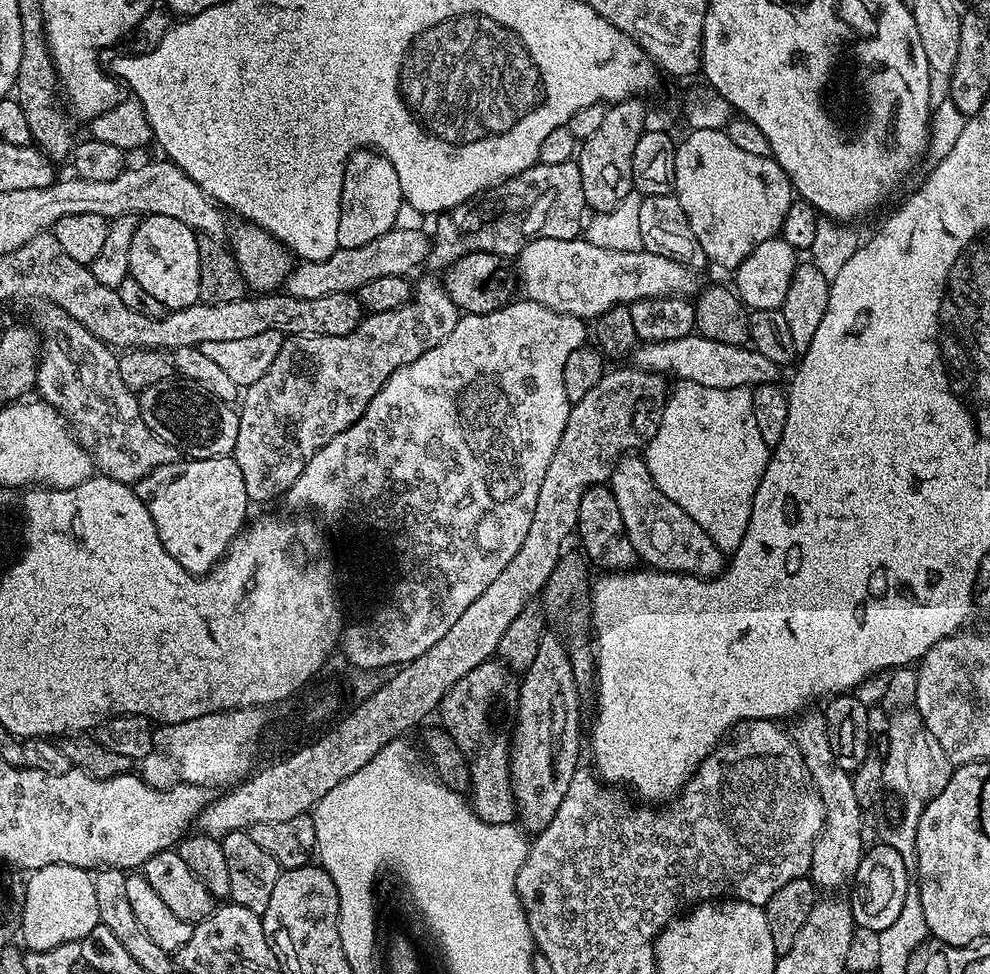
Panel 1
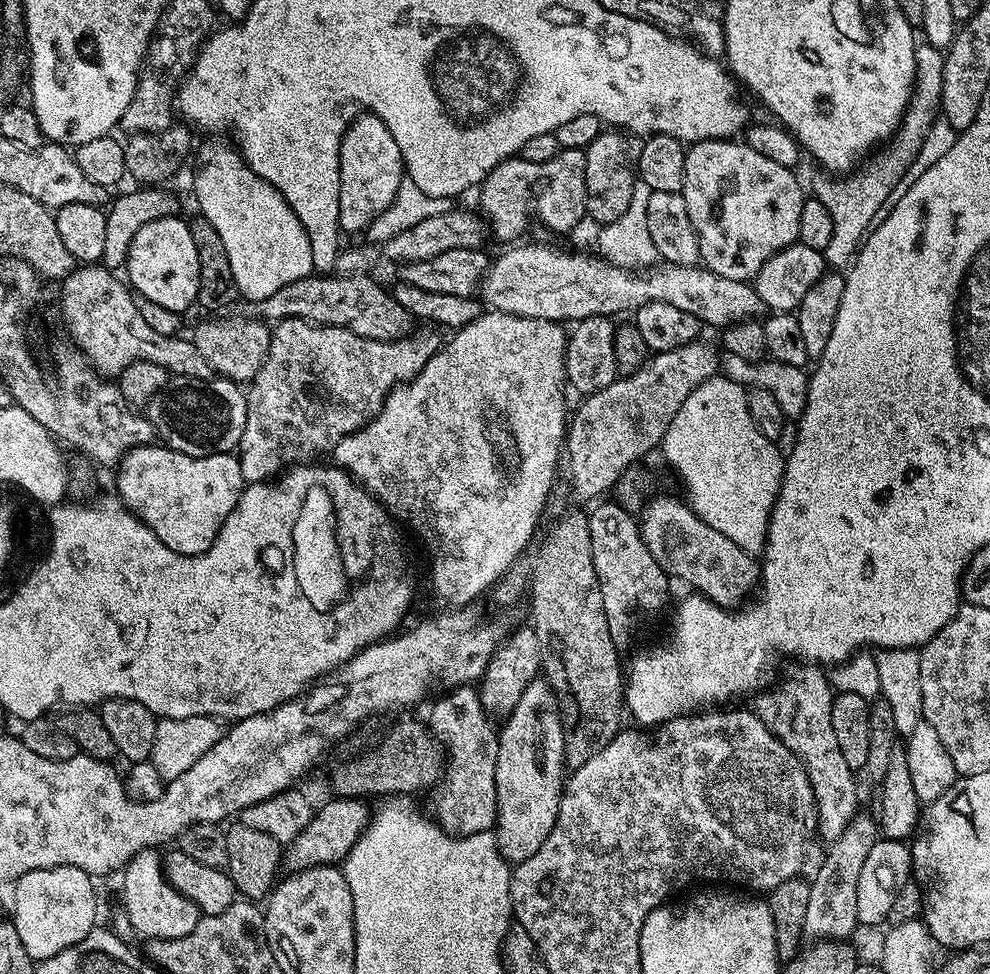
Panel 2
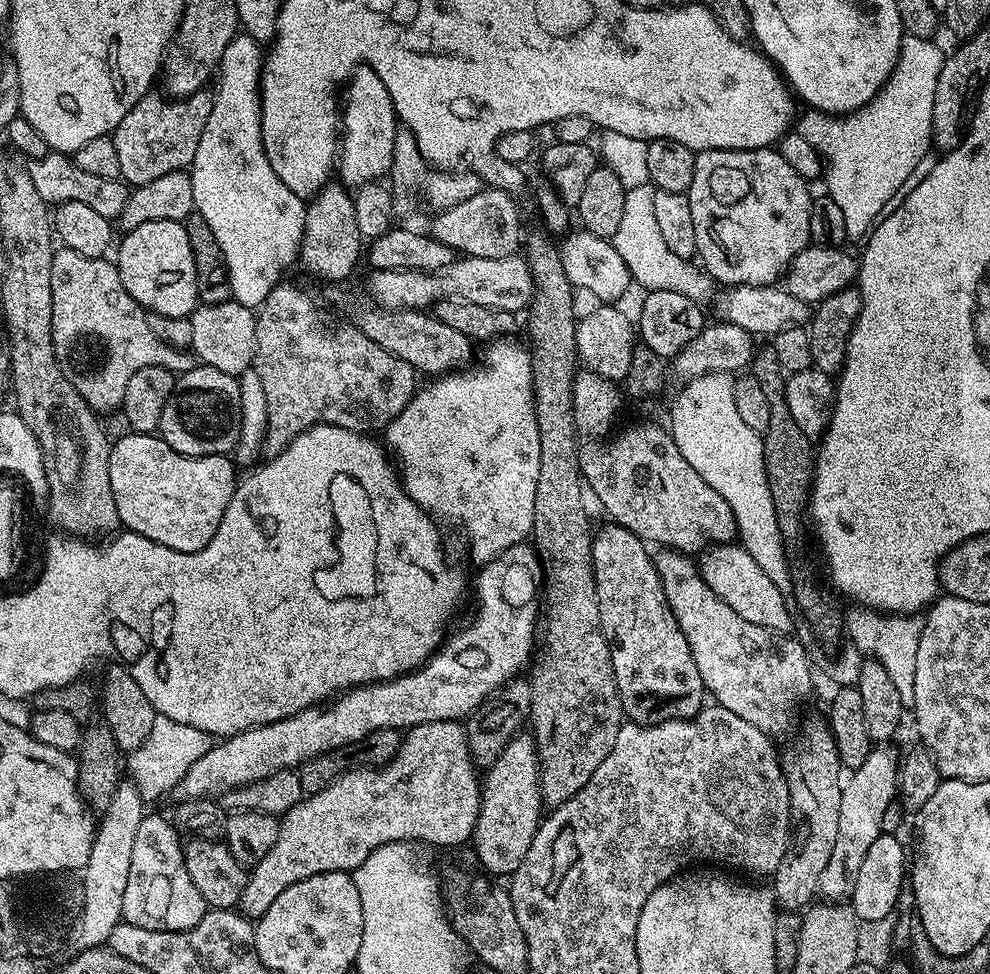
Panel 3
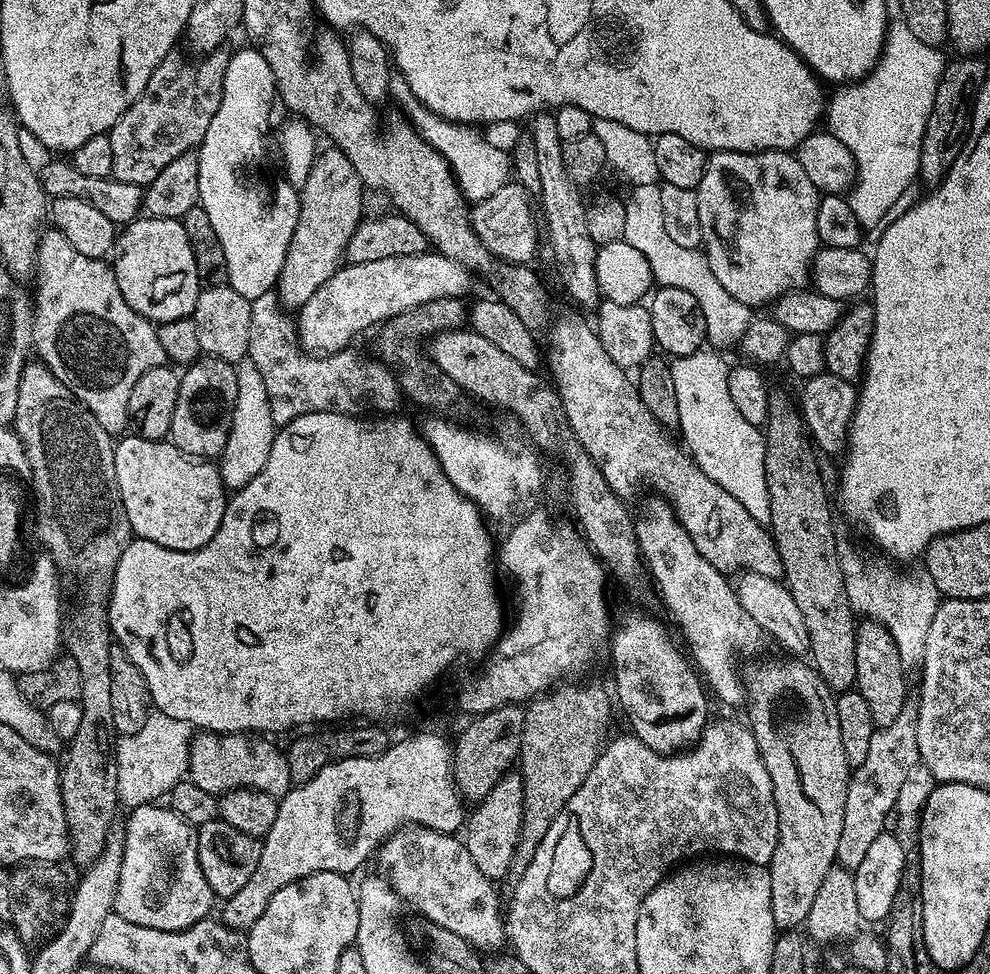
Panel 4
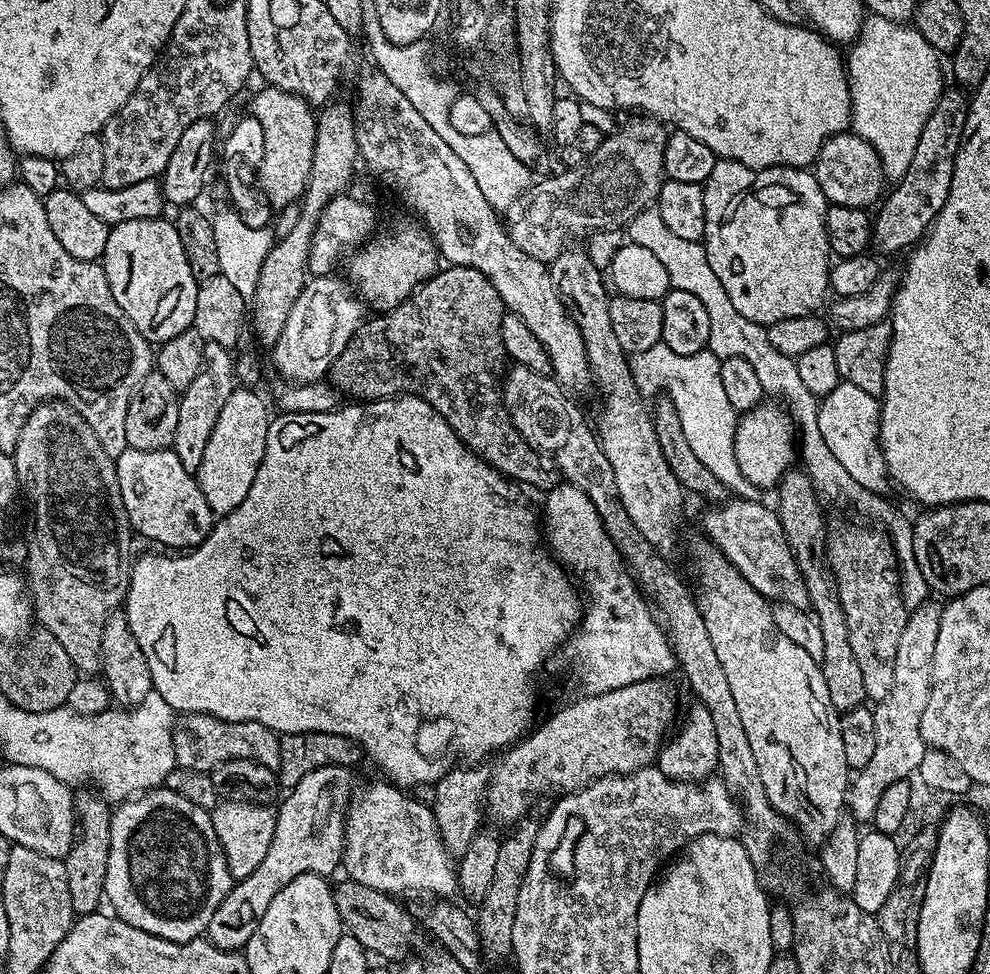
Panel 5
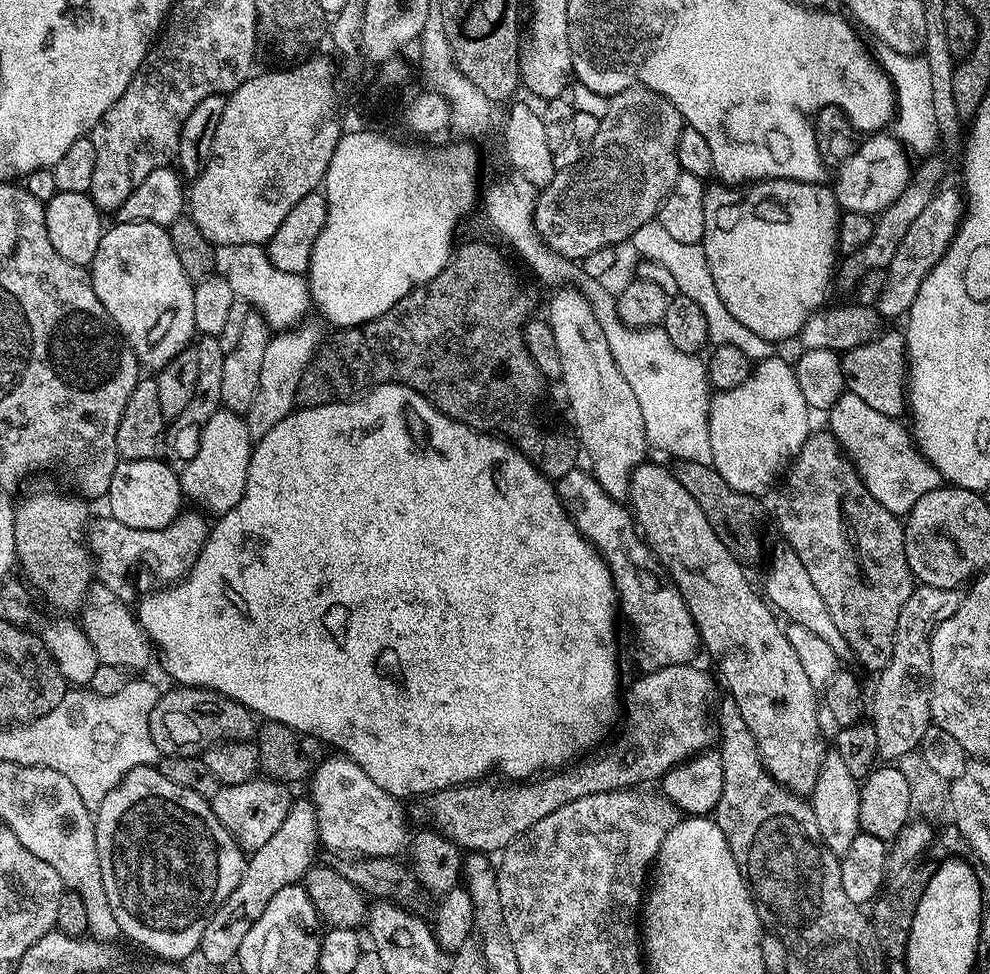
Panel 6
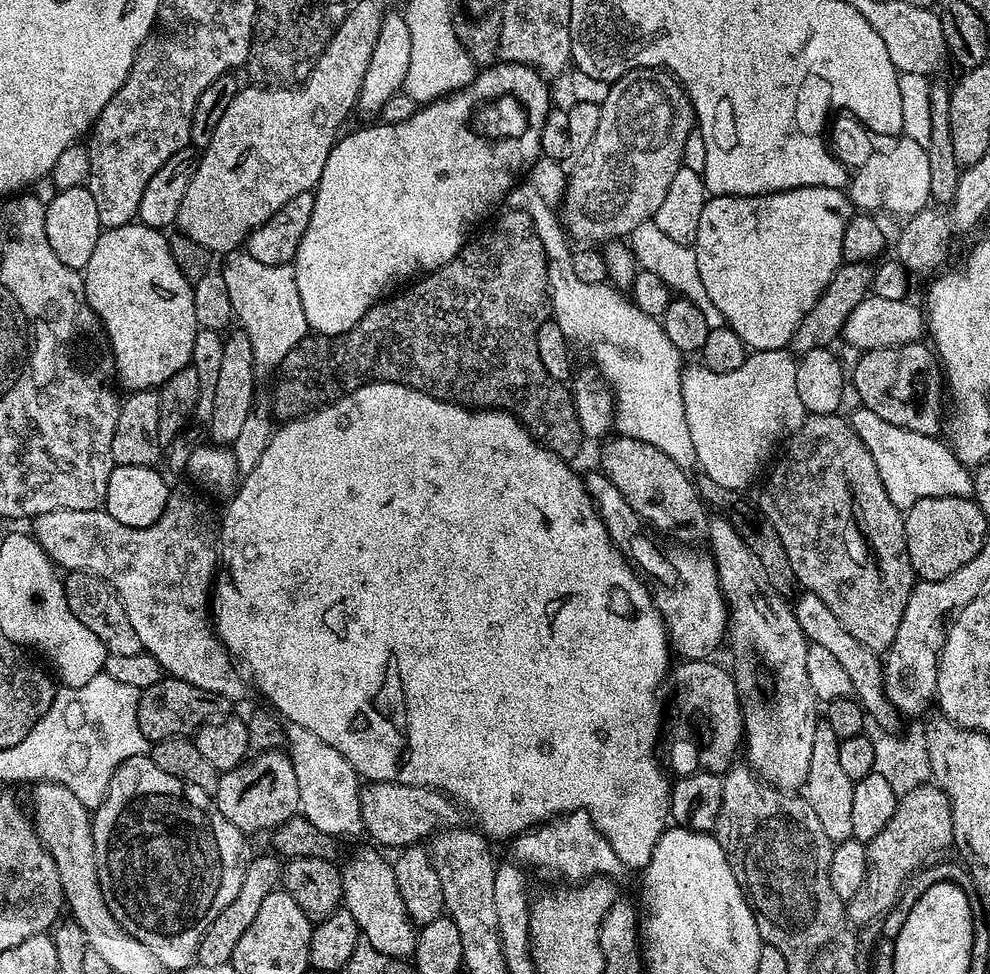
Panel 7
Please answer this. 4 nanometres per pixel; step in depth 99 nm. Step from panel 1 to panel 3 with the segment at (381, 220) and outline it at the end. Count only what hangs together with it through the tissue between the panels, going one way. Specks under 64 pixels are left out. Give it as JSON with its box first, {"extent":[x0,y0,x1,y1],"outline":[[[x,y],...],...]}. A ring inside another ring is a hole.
{"extent":[338,67,398,190],"outline":[[[357,67],[347,81],[347,88],[348,101],[344,108],[342,104],[342,135],[338,140],[338,180],[349,189],[357,190],[364,184],[383,181],[389,175],[398,117],[390,94],[374,69]]]}

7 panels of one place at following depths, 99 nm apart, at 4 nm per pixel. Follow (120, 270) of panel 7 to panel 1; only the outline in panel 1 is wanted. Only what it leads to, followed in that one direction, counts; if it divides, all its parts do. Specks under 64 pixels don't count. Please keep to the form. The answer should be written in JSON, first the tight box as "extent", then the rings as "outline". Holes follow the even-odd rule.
{"extent":[129,216,198,310],"outline":[[[146,216],[137,223],[134,242],[130,242],[129,273],[153,298],[162,302],[165,310],[185,308],[197,303],[198,290],[198,236],[186,222],[165,216]]]}

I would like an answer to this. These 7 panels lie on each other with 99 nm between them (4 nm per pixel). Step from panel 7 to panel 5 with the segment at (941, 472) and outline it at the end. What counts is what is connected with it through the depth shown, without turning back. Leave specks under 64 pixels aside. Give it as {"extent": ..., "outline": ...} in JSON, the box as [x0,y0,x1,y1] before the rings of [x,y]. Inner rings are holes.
{"extent":[818,382,890,493],"outline":[[[842,382],[834,386],[834,390],[820,400],[818,430],[822,430],[826,447],[838,462],[842,462],[842,467],[858,486],[868,492],[887,493],[890,477],[884,464],[884,452],[880,449],[880,400],[877,397],[866,394],[866,390],[853,384]]]}

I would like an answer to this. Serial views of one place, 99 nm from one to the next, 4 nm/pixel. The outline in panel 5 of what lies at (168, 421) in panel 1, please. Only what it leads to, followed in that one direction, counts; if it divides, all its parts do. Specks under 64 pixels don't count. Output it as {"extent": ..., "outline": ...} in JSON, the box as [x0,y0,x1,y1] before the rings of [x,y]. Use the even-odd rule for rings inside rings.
{"extent":[172,342,234,473],"outline":[[[207,342],[204,345],[204,361],[200,367],[198,378],[190,382],[185,392],[179,393],[178,430],[174,433],[172,451],[178,454],[178,462],[186,466],[186,470],[195,473],[202,462],[206,442],[214,431],[214,424],[218,421],[218,414],[222,406],[230,398],[234,389],[234,356],[229,349],[218,346],[218,342]]]}

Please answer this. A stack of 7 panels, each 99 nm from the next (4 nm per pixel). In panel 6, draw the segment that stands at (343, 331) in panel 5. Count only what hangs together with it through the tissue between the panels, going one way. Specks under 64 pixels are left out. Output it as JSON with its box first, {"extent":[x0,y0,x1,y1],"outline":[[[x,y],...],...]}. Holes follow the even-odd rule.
{"extent":[246,323,321,441],"outline":[[[301,323],[285,331],[279,331],[269,339],[266,354],[262,357],[262,371],[258,373],[258,390],[254,390],[252,404],[247,410],[246,421],[253,441],[261,440],[282,418],[293,412],[296,391],[302,382],[304,372],[312,365],[321,351],[320,328],[316,324]]]}

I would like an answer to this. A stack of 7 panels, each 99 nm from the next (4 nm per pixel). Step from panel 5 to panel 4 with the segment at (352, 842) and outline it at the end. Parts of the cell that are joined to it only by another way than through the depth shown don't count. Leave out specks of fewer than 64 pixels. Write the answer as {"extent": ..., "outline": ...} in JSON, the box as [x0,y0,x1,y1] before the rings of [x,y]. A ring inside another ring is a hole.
{"extent":[378,826,506,954],"outline":[[[405,826],[378,849],[383,875],[405,905],[413,904],[428,924],[446,926],[484,954],[496,954],[506,944],[506,916],[494,880],[478,870],[463,839],[433,828]]]}

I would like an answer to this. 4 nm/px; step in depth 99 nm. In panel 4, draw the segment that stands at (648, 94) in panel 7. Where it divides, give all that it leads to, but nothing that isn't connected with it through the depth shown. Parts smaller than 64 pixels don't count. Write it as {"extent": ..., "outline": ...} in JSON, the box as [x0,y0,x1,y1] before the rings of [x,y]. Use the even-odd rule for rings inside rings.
{"extent":[471,182,542,265],"outline":[[[509,182],[503,184],[498,190],[494,190],[494,194],[477,199],[475,201],[476,208],[474,204],[471,209],[472,229],[475,230],[477,238],[482,242],[482,246],[486,246],[486,250],[490,250],[492,255],[501,261],[510,264],[531,265],[533,263],[532,259],[536,256],[536,247],[540,244],[540,238],[542,242],[542,232],[540,228],[540,232],[536,229],[536,218],[538,222],[538,216],[536,212],[536,216],[532,213],[532,204],[528,198],[530,198],[530,192],[527,187],[517,182]]]}

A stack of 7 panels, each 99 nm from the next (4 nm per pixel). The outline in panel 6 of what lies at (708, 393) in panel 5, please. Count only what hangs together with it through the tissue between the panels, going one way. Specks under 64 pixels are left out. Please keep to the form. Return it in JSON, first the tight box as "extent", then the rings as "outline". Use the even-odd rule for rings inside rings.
{"extent":[590,218,773,464],"outline":[[[656,218],[638,226],[638,230],[632,232],[630,244],[641,252],[640,256],[645,261],[652,261],[670,270],[671,277],[677,282],[679,295],[690,298],[690,302],[698,302],[698,306],[702,306],[702,314],[706,314],[708,319],[708,339],[713,345],[738,344],[749,362],[766,360],[773,355],[773,345],[766,338],[758,338],[754,330],[742,326],[742,322],[738,322],[738,318],[734,318],[734,314],[726,310],[722,298],[718,298],[718,288],[714,286],[714,278],[710,274],[710,266],[706,262],[706,254],[700,244],[677,242]],[[596,286],[590,295],[597,307],[594,315],[601,323],[610,342],[610,354],[618,362],[634,398],[638,398],[638,407],[642,410],[644,433],[649,445],[664,443],[672,458],[689,460],[695,464],[711,464],[712,447],[708,429],[708,405],[710,403],[710,385],[707,363],[699,355],[691,356],[666,338],[663,327],[627,328],[616,316],[616,301],[613,293]]]}

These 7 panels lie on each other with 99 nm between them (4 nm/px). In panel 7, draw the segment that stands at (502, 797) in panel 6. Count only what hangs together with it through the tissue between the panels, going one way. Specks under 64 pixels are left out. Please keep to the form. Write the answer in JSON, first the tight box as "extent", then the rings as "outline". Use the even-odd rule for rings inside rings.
{"extent":[360,659,745,850],"outline":[[[715,659],[707,660],[686,660],[671,669],[671,683],[676,683],[676,733],[672,736],[672,745],[668,748],[667,767],[676,771],[677,777],[691,776],[693,772],[701,771],[700,751],[703,750],[704,735],[707,732],[716,732],[716,765],[717,773],[723,774],[732,767],[737,759],[736,747],[741,747],[745,739],[744,734],[744,714],[745,709],[742,707],[742,696],[738,691],[738,681],[731,671],[728,672],[720,664],[715,664]],[[378,780],[365,783],[360,789],[363,831],[368,831],[377,840],[373,841],[385,849],[403,850],[427,841],[437,832],[453,827],[457,823],[456,812],[458,813],[457,805],[435,788],[395,784],[393,780]]]}

